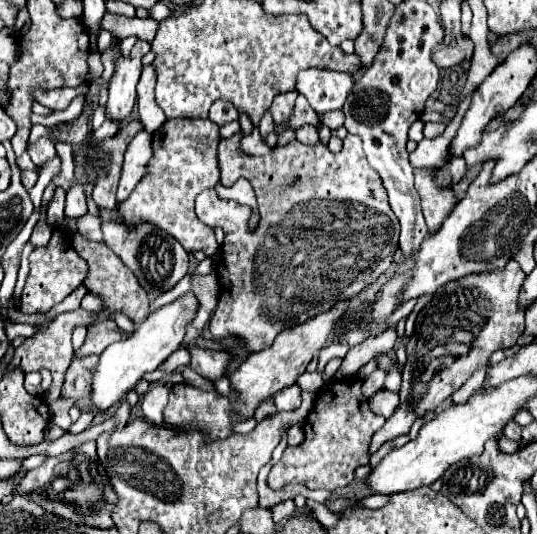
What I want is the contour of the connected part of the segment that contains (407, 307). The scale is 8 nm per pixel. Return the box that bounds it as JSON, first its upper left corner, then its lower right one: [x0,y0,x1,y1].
[387,299,417,327]

